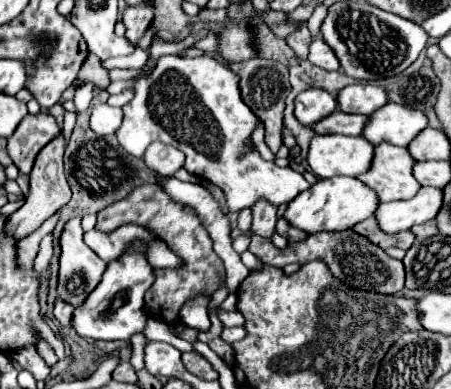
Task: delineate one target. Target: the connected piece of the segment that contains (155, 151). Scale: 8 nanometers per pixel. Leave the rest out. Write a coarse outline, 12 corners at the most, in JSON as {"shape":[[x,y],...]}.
{"shape":[[152,143],[144,153],[148,169],[172,177],[184,167],[184,153]]}

